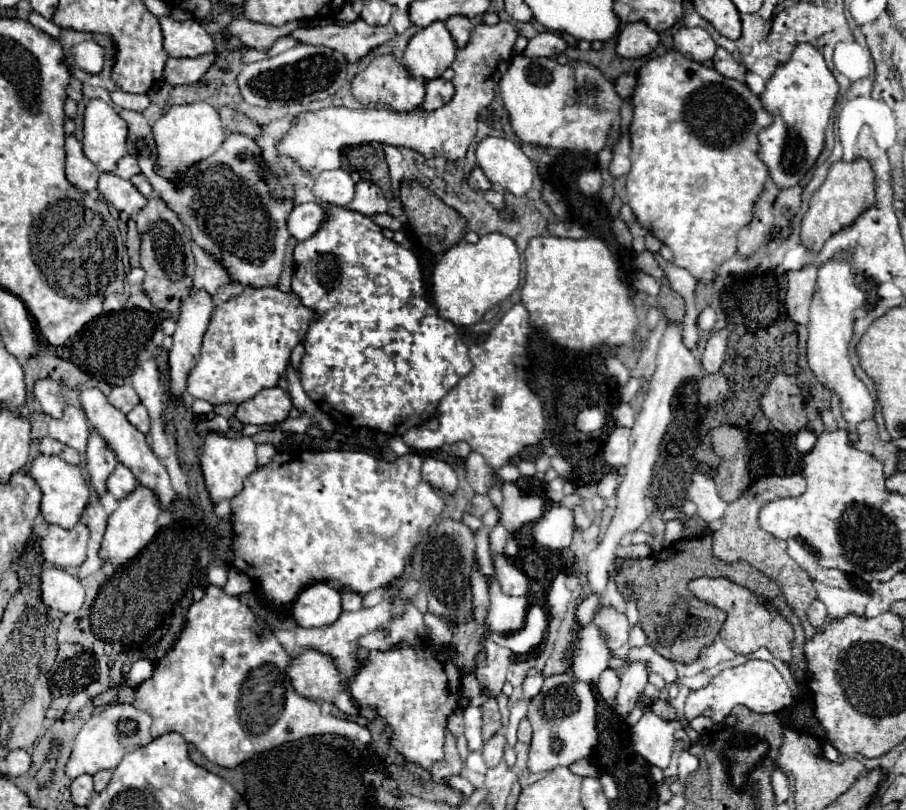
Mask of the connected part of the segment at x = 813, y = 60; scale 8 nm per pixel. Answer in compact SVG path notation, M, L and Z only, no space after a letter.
M798 44L792 58L786 64L778 66L774 76L766 82L766 92L760 98L762 98L764 110L772 116L772 124L760 132L762 146L760 146L758 156L768 166L770 178L780 190L796 186L804 178L804 174L814 166L820 152L824 150L824 134L826 134L828 120L832 116L836 96L838 96L838 82L834 74L828 70L822 54L810 44Z

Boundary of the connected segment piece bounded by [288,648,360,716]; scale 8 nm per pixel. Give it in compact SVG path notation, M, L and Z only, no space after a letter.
M308 648L308 652L300 652L300 656L294 656L288 662L288 678L296 688L296 694L304 698L330 702L348 716L356 716L360 712L350 692L346 692L332 656L324 656L322 652Z

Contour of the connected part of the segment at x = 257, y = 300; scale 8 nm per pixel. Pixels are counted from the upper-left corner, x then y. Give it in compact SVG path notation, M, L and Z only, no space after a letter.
M244 288L240 296L214 308L212 320L204 334L200 358L188 376L188 394L210 404L240 404L244 400L250 400L262 388L276 386L278 378L286 374L292 348L298 342L304 342L308 324L314 320L314 316L316 314L310 308L302 306L302 302L292 292L284 294L278 288Z

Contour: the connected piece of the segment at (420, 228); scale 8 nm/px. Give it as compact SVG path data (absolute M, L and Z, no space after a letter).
M406 182L400 188L400 200L404 204L404 214L408 218L410 228L414 230L414 234L418 236L418 240L434 254L442 254L448 248L452 248L454 244L458 244L464 234L466 234L466 218L462 224L462 216L446 206L440 198L434 196L434 192L430 192L426 186L422 186L420 182Z

